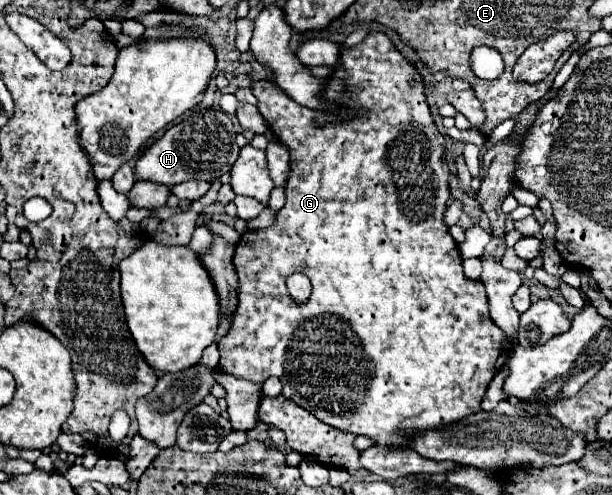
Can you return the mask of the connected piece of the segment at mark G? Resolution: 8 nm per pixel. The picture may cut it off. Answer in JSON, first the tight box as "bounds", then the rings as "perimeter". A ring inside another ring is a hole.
{"bounds":[220,32,512,448],"perimeter":[[[372,32],[358,46],[340,44],[338,66],[332,70],[330,78],[322,86],[322,98],[328,104],[336,104],[338,112],[348,112],[350,118],[338,118],[336,122],[326,122],[318,126],[314,116],[316,110],[306,108],[292,100],[286,92],[278,88],[276,82],[270,80],[252,80],[252,94],[258,98],[258,110],[268,122],[274,138],[290,150],[290,176],[286,182],[286,204],[276,212],[276,220],[272,226],[264,230],[246,230],[240,236],[234,254],[234,266],[238,274],[238,306],[232,318],[232,328],[224,338],[220,338],[220,372],[236,378],[250,380],[254,384],[264,384],[270,376],[280,378],[284,390],[282,394],[294,400],[298,406],[308,410],[312,416],[322,420],[324,424],[352,434],[364,434],[374,440],[376,446],[388,448],[410,448],[410,440],[426,430],[442,428],[452,422],[458,422],[470,414],[480,412],[482,398],[488,390],[490,380],[498,374],[498,370],[506,364],[512,344],[506,340],[504,332],[496,328],[488,312],[488,296],[482,282],[468,280],[462,274],[462,258],[458,252],[458,244],[448,232],[448,224],[444,222],[444,212],[450,200],[450,168],[446,158],[446,140],[434,124],[430,106],[424,94],[424,80],[420,72],[414,68],[414,62],[406,60],[400,50],[392,44],[392,40],[384,32]],[[294,272],[302,272],[312,282],[312,294],[306,304],[296,304],[288,290],[286,278]]]}

